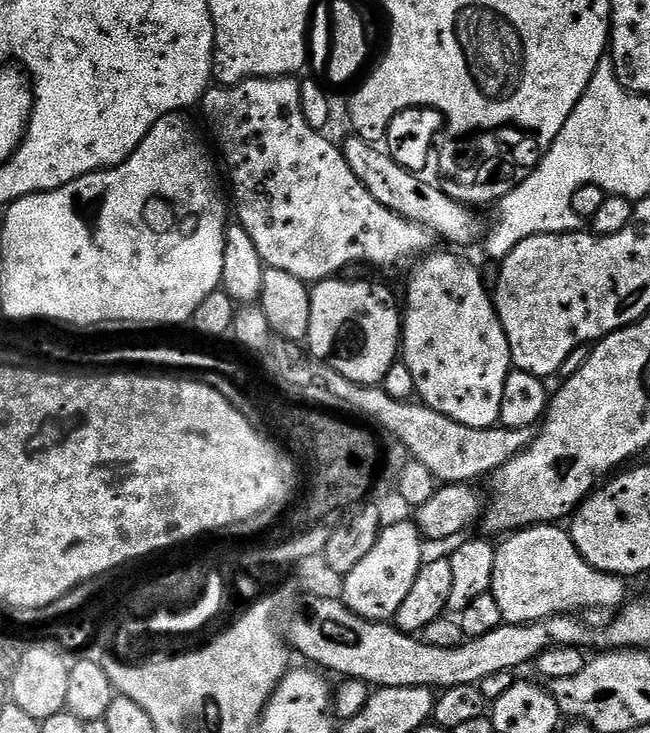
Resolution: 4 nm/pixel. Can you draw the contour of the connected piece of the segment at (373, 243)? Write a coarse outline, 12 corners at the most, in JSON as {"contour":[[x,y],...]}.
{"contour":[[299,79],[212,86],[235,219],[305,282],[407,269],[382,206],[302,114]]}

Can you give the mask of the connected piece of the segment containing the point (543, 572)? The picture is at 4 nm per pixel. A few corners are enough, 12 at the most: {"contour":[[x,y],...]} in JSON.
{"contour":[[555,523],[496,548],[505,624],[616,610],[625,577],[592,568]]}

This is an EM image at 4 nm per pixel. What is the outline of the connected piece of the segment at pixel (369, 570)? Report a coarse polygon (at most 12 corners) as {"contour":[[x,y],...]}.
{"contour":[[411,519],[381,527],[343,577],[342,599],[391,621],[426,559]]}

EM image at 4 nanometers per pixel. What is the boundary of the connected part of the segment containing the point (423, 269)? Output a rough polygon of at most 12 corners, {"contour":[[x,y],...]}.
{"contour":[[448,252],[411,269],[402,362],[427,408],[497,427],[514,365],[493,293]]}

